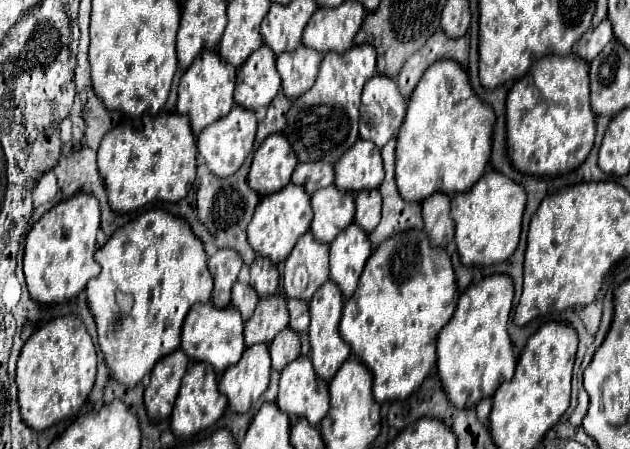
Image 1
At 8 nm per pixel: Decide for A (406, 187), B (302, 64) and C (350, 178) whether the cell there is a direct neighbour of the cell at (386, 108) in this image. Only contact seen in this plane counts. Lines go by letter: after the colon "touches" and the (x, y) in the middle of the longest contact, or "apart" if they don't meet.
A: touches (403, 119)
B: apart
C: touches (370, 140)

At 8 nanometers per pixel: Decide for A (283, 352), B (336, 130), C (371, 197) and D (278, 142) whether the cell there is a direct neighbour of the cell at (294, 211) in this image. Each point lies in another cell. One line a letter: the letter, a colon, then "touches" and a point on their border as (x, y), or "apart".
A: apart
B: apart
C: apart
D: touches (276, 191)

